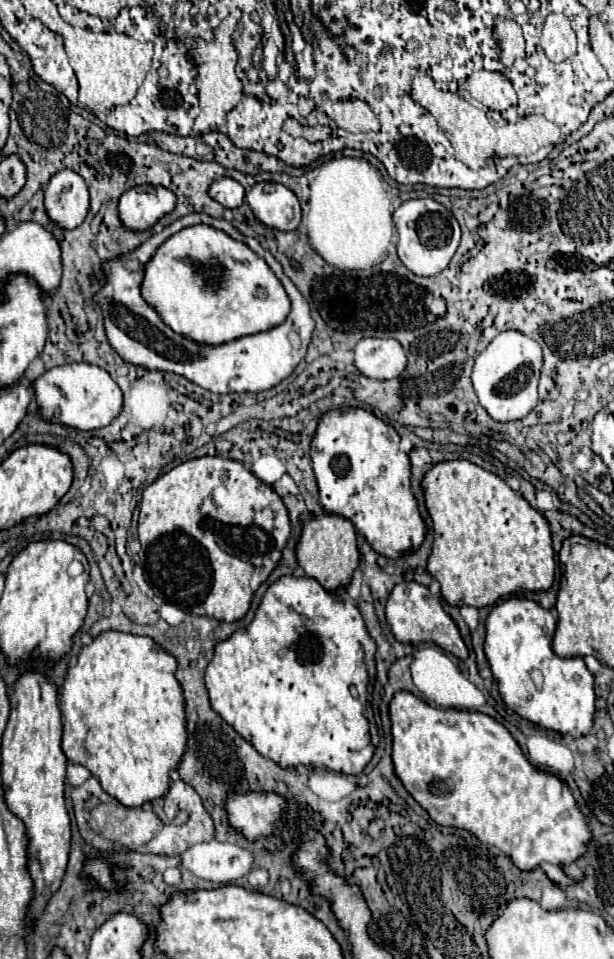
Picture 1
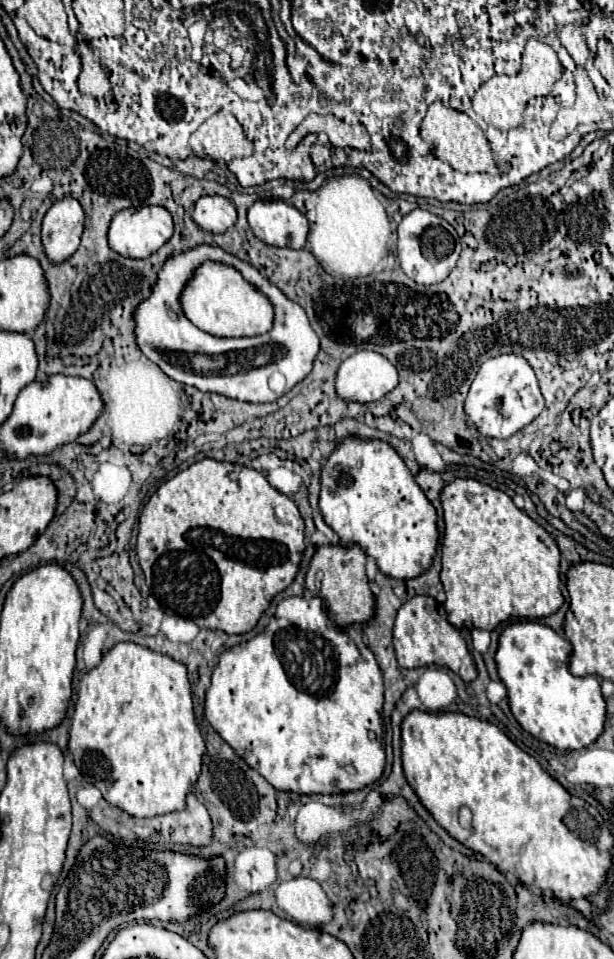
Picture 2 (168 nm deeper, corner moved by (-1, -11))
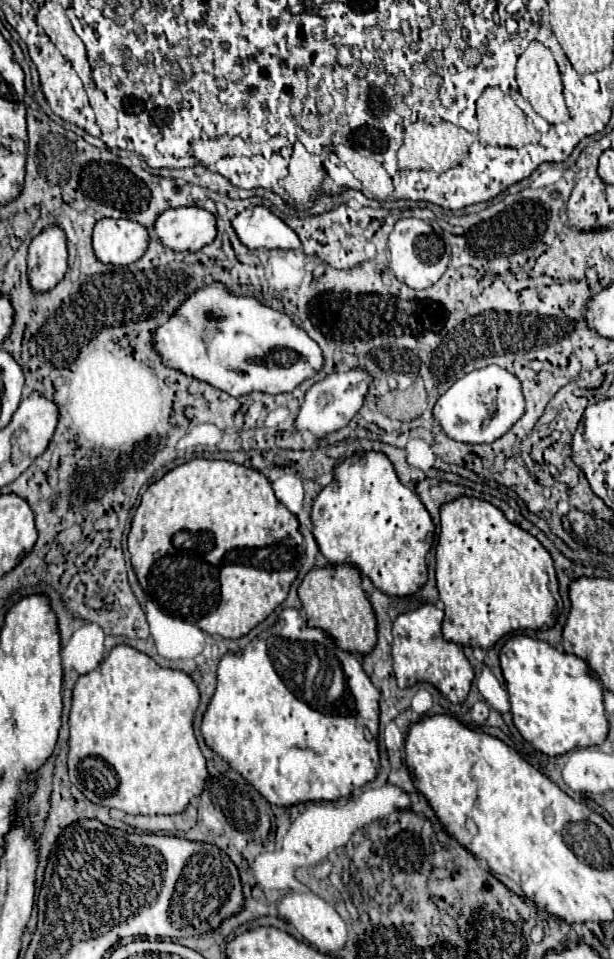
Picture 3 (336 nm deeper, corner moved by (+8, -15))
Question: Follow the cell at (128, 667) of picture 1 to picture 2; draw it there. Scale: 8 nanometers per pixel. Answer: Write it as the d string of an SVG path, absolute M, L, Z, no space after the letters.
M135 642L115 644L103 656L101 664L85 674L79 684L69 730L69 752L83 778L97 786L109 804L127 814L147 818L183 810L185 798L201 774L205 756L205 742L193 716L187 668L181 662Z

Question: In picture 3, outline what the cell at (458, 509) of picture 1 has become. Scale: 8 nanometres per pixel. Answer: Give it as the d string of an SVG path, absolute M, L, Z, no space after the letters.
M460 496L440 508L440 538L436 546L436 584L444 604L442 634L444 640L460 646L494 646L504 634L514 630L538 630L542 624L552 626L562 612L558 580L548 550L518 524L506 520L504 512L490 502Z

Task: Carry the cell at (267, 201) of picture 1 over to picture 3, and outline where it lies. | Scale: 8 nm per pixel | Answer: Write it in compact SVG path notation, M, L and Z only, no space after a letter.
M262 204L240 212L232 220L232 226L240 242L248 248L300 248L298 234L286 222L282 222L270 208Z

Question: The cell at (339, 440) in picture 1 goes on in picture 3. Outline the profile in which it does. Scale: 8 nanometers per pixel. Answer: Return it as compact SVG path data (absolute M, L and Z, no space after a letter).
M382 452L354 454L338 464L332 482L312 506L314 538L330 564L354 564L388 596L410 596L426 584L426 554L434 540L434 522L408 486L400 484Z

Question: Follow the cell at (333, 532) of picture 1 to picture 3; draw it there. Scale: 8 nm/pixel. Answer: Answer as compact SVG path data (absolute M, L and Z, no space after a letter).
M336 564L336 566L324 566L324 568L314 566L304 576L298 588L298 596L306 610L308 624L322 628L326 634L330 634L342 650L358 650L358 654L366 654L374 648L376 618L362 590L362 580L356 566L352 564Z

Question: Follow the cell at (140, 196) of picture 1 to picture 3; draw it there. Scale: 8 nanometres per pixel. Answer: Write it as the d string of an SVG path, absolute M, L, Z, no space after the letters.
M102 218L94 226L94 252L104 264L128 266L138 262L148 244L150 234L146 226L128 218Z

